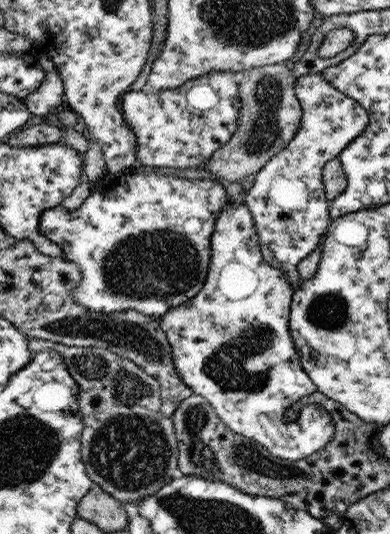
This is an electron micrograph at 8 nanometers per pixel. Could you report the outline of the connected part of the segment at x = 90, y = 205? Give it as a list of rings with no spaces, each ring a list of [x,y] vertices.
[[[124,169],[116,173],[106,172],[92,189],[85,202],[74,210],[66,210],[61,204],[53,209],[45,211],[41,216],[40,231],[46,234],[50,240],[63,248],[64,258],[74,262],[83,272],[83,280],[75,288],[75,299],[88,310],[99,313],[115,313],[125,310],[137,310],[148,316],[161,317],[166,311],[188,302],[196,296],[203,287],[211,260],[211,243],[213,232],[216,230],[217,218],[227,203],[227,192],[218,181],[210,179],[186,179],[175,175],[162,175],[156,171],[146,170],[146,173],[133,172],[132,169]]]

